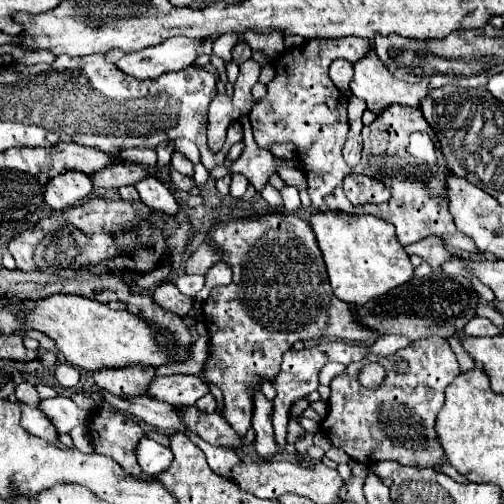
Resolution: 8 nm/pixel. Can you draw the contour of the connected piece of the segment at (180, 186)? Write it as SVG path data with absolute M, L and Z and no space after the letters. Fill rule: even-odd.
M168 168L168 172L170 172L170 182L172 182L172 186L174 186L176 190L188 192L188 190L194 186L194 180L192 180L192 178L186 178L186 176L178 174L178 172L172 170L172 168Z

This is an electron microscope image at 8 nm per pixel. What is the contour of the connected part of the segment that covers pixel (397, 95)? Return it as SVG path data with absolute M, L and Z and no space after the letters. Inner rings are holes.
M370 52L364 60L354 64L354 78L350 82L352 94L362 98L370 112L376 116L384 112L384 108L400 102L410 108L420 108L424 96L428 96L428 82L408 84L396 80L388 68L384 68L382 60L376 52Z

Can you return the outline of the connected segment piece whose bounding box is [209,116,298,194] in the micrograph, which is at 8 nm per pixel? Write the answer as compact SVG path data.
M242 116L240 122L244 130L244 144L246 144L244 146L244 152L240 154L240 158L230 168L227 169L224 165L221 165L213 168L209 173L215 179L219 179L227 174L244 174L250 180L250 184L256 188L256 192L262 194L264 186L268 184L270 174L278 172L278 166L284 164L288 168L294 168L294 166L298 166L298 160L296 158L282 160L282 158L276 158L270 150L260 148L254 142L249 117Z

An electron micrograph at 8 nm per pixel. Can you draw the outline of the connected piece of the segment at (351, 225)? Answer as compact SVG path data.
M320 212L310 218L310 226L322 250L332 290L342 302L352 306L368 304L368 300L380 298L384 292L398 288L414 276L414 266L404 252L404 246L396 240L392 224L376 216Z

